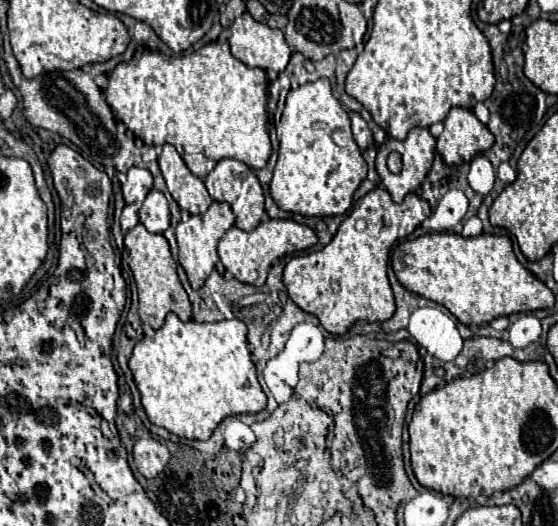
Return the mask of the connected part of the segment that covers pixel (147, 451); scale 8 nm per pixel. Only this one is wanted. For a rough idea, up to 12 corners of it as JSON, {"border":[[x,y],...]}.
{"border":[[153,437],[137,439],[133,461],[145,479],[155,479],[169,451]]}

